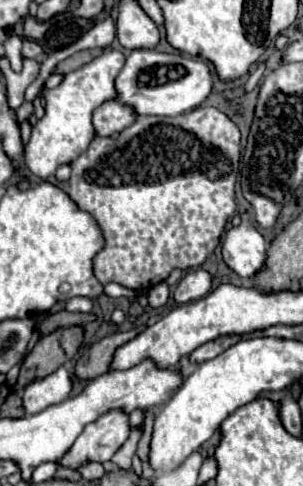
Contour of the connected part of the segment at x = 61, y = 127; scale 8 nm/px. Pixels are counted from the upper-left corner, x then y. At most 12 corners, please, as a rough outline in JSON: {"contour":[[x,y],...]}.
{"contour":[[121,51],[45,93],[25,163],[47,179],[95,137],[95,107],[115,99]]}

